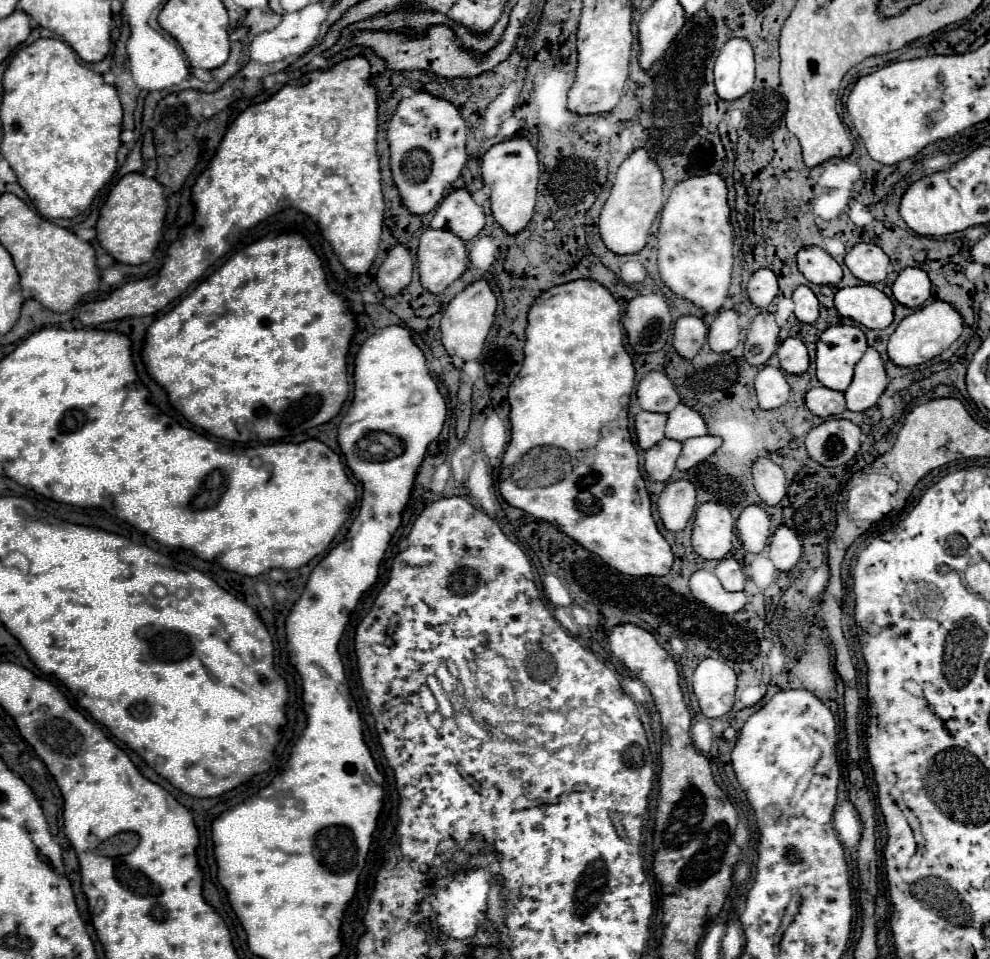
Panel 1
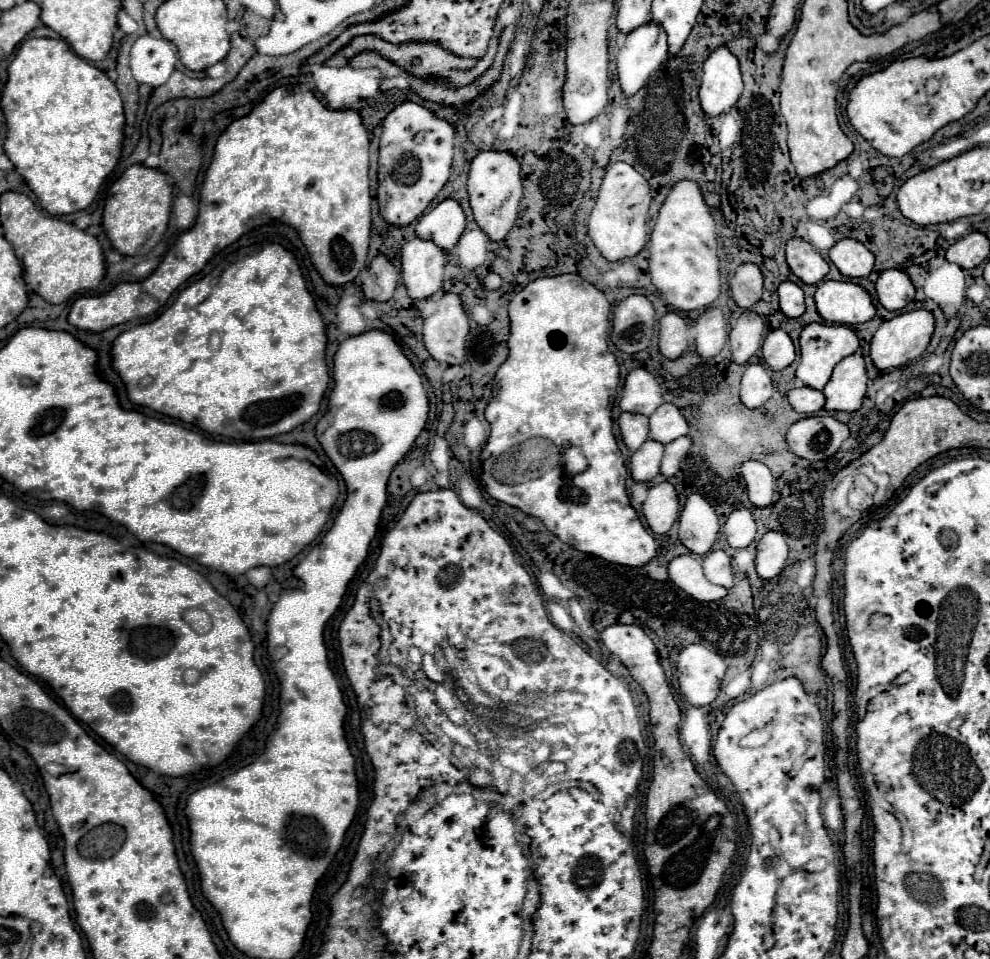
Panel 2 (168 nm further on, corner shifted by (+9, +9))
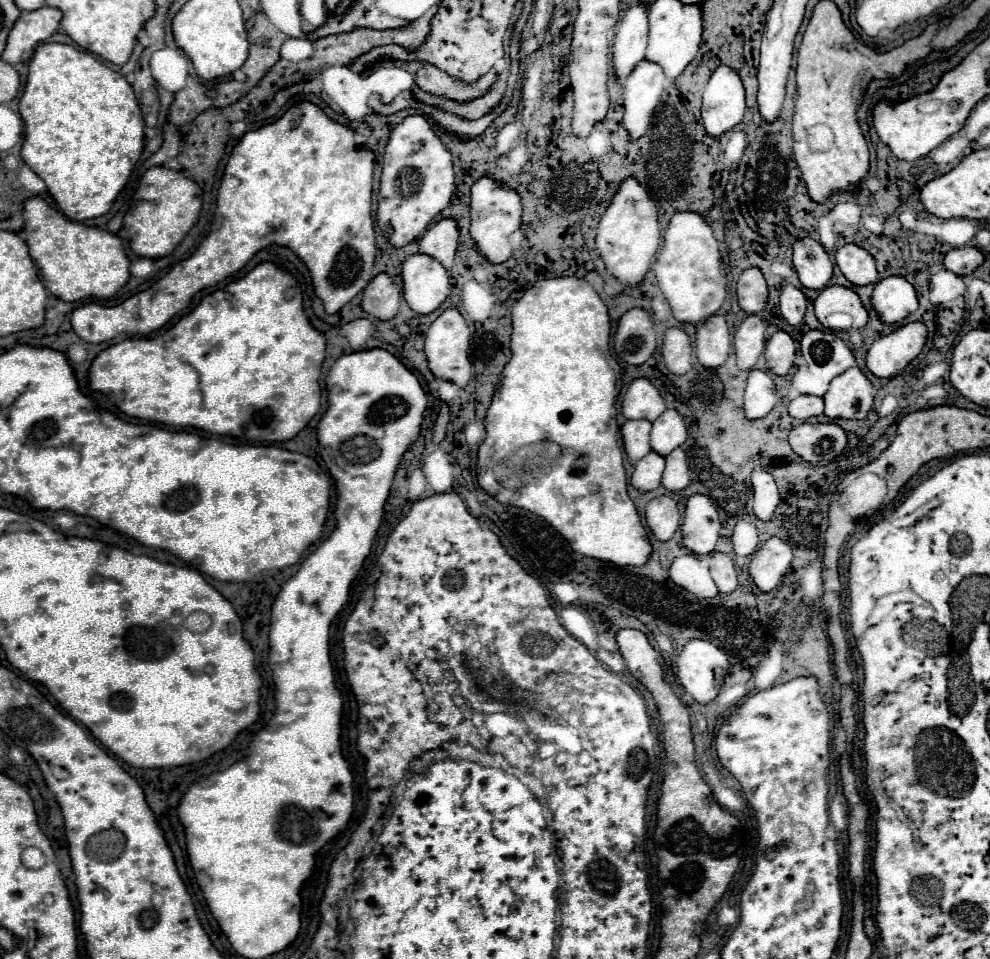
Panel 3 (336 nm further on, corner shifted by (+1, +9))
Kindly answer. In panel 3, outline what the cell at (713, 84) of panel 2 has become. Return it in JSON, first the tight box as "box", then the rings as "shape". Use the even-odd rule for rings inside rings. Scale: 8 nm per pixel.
{"box":[703,64,745,136],"shape":[[[721,64],[703,92],[703,124],[709,136],[721,136],[737,126],[745,112],[745,86],[739,74]]]}

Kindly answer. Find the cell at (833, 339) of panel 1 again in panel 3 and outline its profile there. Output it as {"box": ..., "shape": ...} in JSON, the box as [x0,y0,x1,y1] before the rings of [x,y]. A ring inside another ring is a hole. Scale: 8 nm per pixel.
{"box":[793,330,855,396],"shape":[[[809,330],[801,340],[801,356],[803,356],[803,364],[793,376],[793,388],[799,394],[823,396],[831,380],[855,364],[855,356],[851,348],[831,330]]]}

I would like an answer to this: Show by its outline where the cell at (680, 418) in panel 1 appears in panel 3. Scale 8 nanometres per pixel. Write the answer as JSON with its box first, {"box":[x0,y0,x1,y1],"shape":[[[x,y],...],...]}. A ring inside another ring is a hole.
{"box":[651,410,687,456],"shape":[[[665,410],[651,430],[651,450],[667,456],[675,448],[683,446],[687,440],[687,426],[677,410]]]}

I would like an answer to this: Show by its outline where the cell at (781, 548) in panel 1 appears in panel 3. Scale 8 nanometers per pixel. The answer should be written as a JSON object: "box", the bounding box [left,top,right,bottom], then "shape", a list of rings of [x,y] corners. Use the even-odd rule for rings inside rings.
{"box":[749,538,793,592],"shape":[[[769,538],[755,554],[749,566],[749,572],[759,590],[771,592],[775,590],[783,576],[789,572],[793,560],[791,546],[781,538]]]}

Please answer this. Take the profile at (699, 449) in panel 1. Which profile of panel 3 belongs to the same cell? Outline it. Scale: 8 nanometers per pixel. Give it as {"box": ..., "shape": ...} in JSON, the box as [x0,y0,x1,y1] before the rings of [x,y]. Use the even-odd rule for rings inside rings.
{"box":[661,448,689,492],"shape":[[[677,448],[667,456],[667,466],[665,466],[661,484],[671,492],[687,488],[687,484],[689,484],[689,466],[687,466],[687,456],[685,456],[683,448]]]}

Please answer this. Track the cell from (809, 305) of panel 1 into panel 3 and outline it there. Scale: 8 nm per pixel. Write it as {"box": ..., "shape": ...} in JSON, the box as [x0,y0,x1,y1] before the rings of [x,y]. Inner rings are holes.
{"box":[781,286,807,324],"shape":[[[785,286],[781,292],[781,314],[789,324],[801,324],[805,310],[807,310],[807,298],[805,294],[795,286]]]}

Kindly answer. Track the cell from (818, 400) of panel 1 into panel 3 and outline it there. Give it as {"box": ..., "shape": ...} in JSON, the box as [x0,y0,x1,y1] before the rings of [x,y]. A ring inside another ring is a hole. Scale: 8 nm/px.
{"box":[789,394,823,420],"shape":[[[807,394],[797,396],[795,400],[789,402],[789,414],[793,418],[801,418],[801,420],[819,416],[819,414],[823,414],[823,398],[807,396]]]}

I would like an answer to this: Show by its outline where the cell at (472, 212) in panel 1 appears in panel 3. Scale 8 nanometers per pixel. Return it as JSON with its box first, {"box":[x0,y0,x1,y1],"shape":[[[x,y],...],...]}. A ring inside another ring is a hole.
{"box":[419,218,459,268],"shape":[[[445,218],[433,224],[431,228],[427,228],[423,238],[419,240],[419,250],[423,254],[435,256],[445,268],[451,268],[455,252],[457,252],[457,244],[459,244],[457,220]]]}

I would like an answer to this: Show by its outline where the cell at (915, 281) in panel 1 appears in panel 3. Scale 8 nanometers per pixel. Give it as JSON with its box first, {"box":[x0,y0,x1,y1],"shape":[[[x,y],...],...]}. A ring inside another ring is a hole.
{"box":[871,276,917,322],"shape":[[[889,276],[877,282],[871,302],[885,322],[899,322],[917,310],[917,292],[903,276]]]}

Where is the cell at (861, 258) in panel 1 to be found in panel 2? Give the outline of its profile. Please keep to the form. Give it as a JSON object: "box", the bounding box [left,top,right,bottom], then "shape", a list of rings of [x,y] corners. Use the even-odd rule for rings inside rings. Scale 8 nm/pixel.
{"box":[829,238,873,278],"shape":[[[845,238],[839,240],[831,250],[829,250],[831,262],[839,268],[839,272],[847,278],[865,278],[873,270],[873,254],[857,240]]]}

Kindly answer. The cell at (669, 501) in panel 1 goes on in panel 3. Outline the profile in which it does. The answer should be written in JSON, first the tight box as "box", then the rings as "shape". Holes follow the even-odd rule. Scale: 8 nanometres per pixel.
{"box":[645,494,681,542],"shape":[[[667,494],[649,500],[649,504],[645,508],[645,520],[657,540],[663,542],[663,540],[673,538],[673,534],[677,532],[677,528],[681,524],[677,500],[673,500]]]}

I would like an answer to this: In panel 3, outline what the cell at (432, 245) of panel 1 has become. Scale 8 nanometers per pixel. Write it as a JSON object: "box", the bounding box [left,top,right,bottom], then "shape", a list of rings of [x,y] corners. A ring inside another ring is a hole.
{"box":[403,254,449,314],"shape":[[[413,254],[403,262],[403,296],[417,314],[429,314],[449,296],[449,272],[427,254]]]}

